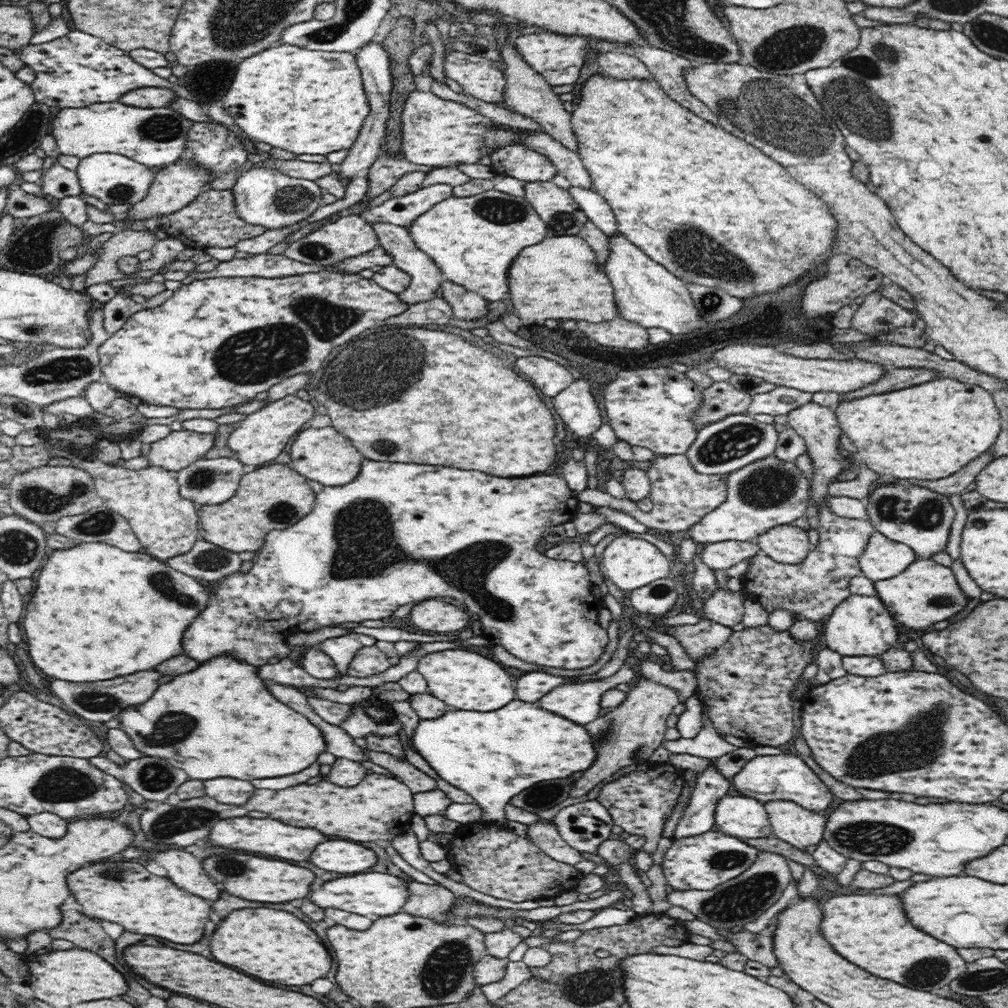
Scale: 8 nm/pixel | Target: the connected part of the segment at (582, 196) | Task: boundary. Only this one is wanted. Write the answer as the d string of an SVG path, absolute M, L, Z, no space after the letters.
M571 186L568 190L578 206L585 212L588 220L602 230L608 238L620 234L617 230L616 215L605 198L592 188Z

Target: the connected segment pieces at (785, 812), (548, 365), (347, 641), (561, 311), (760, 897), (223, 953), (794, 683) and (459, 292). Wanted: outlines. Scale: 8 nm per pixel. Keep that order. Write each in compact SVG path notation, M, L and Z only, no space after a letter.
M770 801L765 806L772 828L772 837L778 838L800 851L806 851L809 846L816 846L823 841L827 818L816 812L802 809L792 801Z
M542 356L518 358L516 368L526 374L534 382L534 386L538 386L550 398L560 394L575 380L564 366Z
M349 632L346 636L322 641L319 643L319 648L335 662L338 672L342 676L347 674L348 665L358 650L372 646L376 641L372 636Z
M578 235L546 237L542 242L526 248L518 254L509 272L508 298L514 302L516 316L524 327L542 326L545 320L586 321L600 324L620 318L611 280L605 273L605 265L596 262L596 255L586 241Z
M760 851L758 858L749 870L741 876L727 880L709 891L685 890L673 891L666 896L670 906L678 906L692 911L694 918L706 922L715 929L738 932L744 924L760 918L770 906L780 900L780 896L791 881L788 861L782 856Z
M256 908L256 910L234 910L228 918L218 926L214 936L210 938L212 954L218 962L238 968L244 974L250 974L264 982L276 982L278 986L304 986L317 978L324 978L332 968L332 958L319 937L310 930L302 920L298 920L290 912L278 912L272 908Z
M768 624L744 627L741 631L734 631L714 652L694 660L672 635L653 628L646 629L643 634L667 649L669 674L678 671L694 673L695 694L702 701L703 711L722 742L726 735L732 735L742 738L750 747L778 748L795 740L794 703L812 688L810 680L801 677L804 668L812 664L816 655L816 645L812 640L794 638L789 630L777 631Z
M452 281L441 284L442 297L453 308L453 317L458 320L479 320L487 316L489 302L476 292L470 292Z

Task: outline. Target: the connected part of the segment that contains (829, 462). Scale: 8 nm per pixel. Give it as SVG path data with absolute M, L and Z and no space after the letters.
M812 401L790 410L787 415L788 421L786 426L793 428L797 436L804 439L807 446L807 454L812 459L812 496L818 509L820 500L828 495L830 483L836 481L836 476L849 466L849 462L847 463L847 460L841 458L841 455L838 453L838 448L840 447L838 440L840 440L842 431L839 420L833 408L825 407Z

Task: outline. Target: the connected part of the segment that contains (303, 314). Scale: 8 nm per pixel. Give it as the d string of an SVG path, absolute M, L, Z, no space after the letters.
M320 270L318 272L307 272L306 274L302 275L294 275L294 276L280 276L280 278L260 278L260 277L218 277L218 278L209 278L204 280L195 280L191 284L182 285L178 290L174 291L174 295L166 300L160 306L148 309L148 310L140 310L135 314L130 316L127 324L124 324L122 330L118 330L118 333L114 334L114 336L109 336L106 339L106 342L99 346L98 353L99 353L99 365L102 369L103 379L111 388L114 388L116 391L120 391L126 393L126 395L134 398L138 397L142 403L152 404L156 406L172 406L174 408L200 408L200 410L204 410L204 408L210 408L210 410L214 409L222 409L222 408L234 408L235 406L239 406L242 404L246 404L247 402L252 401L252 398L256 397L258 394L267 392L272 386L276 384L280 384L282 380L286 380L286 378L292 378L292 376L298 376L297 374L304 373L305 376L312 376L325 359L331 354L332 350L335 347L343 345L345 343L349 343L350 341L354 340L356 336L364 335L364 331L368 329L372 329L378 326L383 325L383 322L388 320L388 318L394 318L394 316L400 316L403 312L406 312L409 309L410 304L406 304L403 300L400 300L399 295L394 294L376 284L373 279L366 279L358 274L352 273L342 273L338 271L330 271L330 270Z

